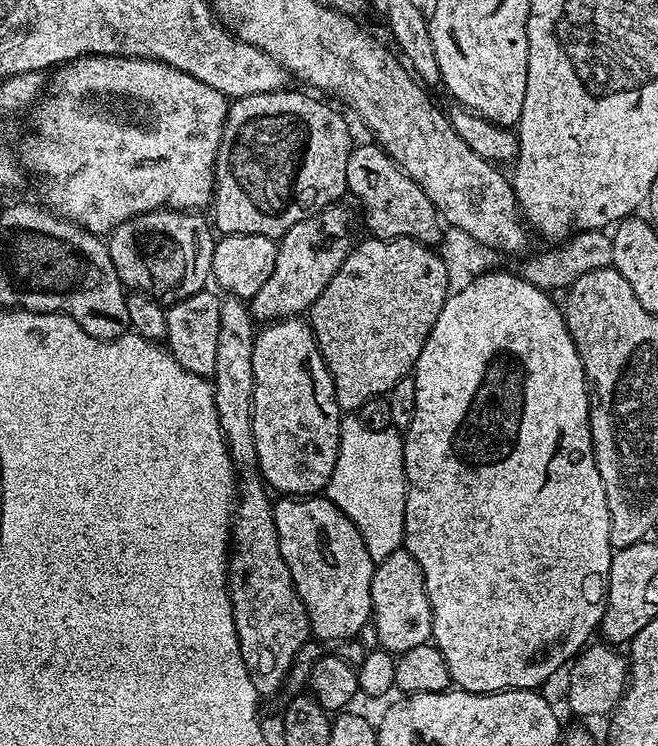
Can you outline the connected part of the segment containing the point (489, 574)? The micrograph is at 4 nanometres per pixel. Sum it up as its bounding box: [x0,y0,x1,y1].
[402,271,614,692]

